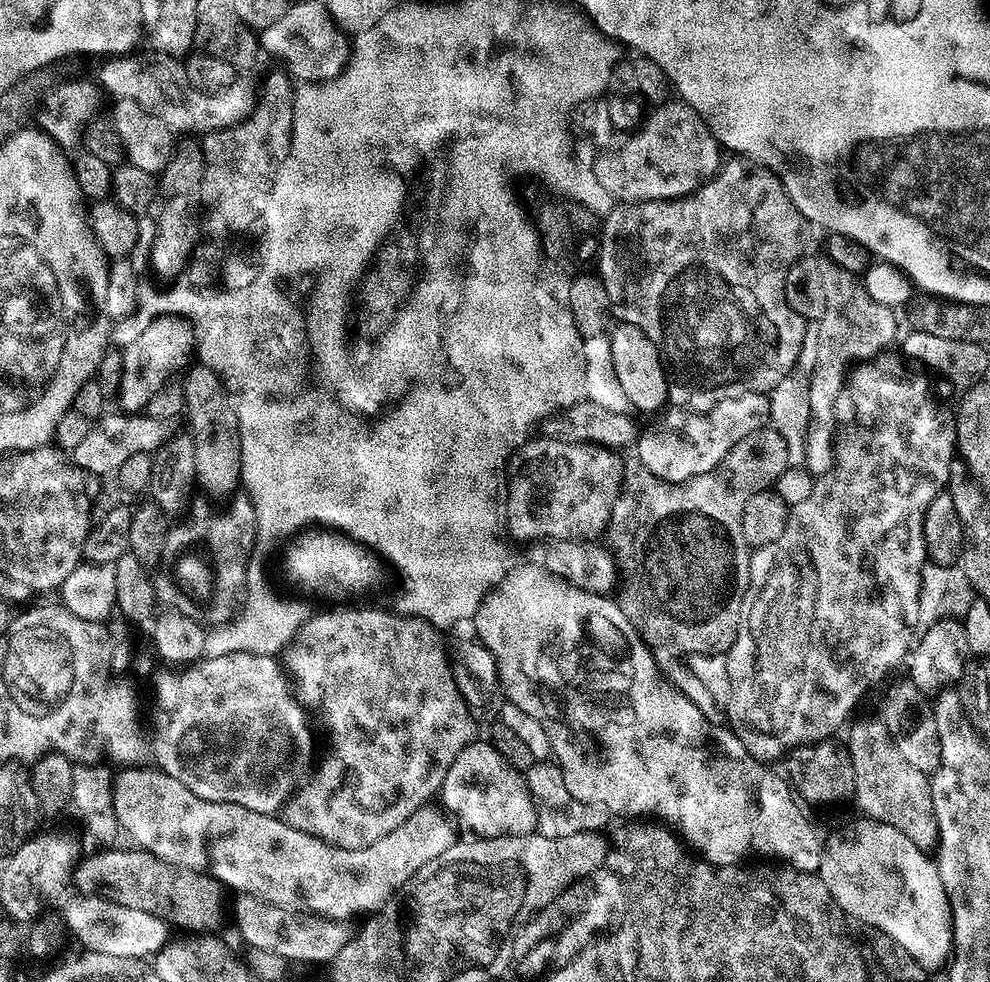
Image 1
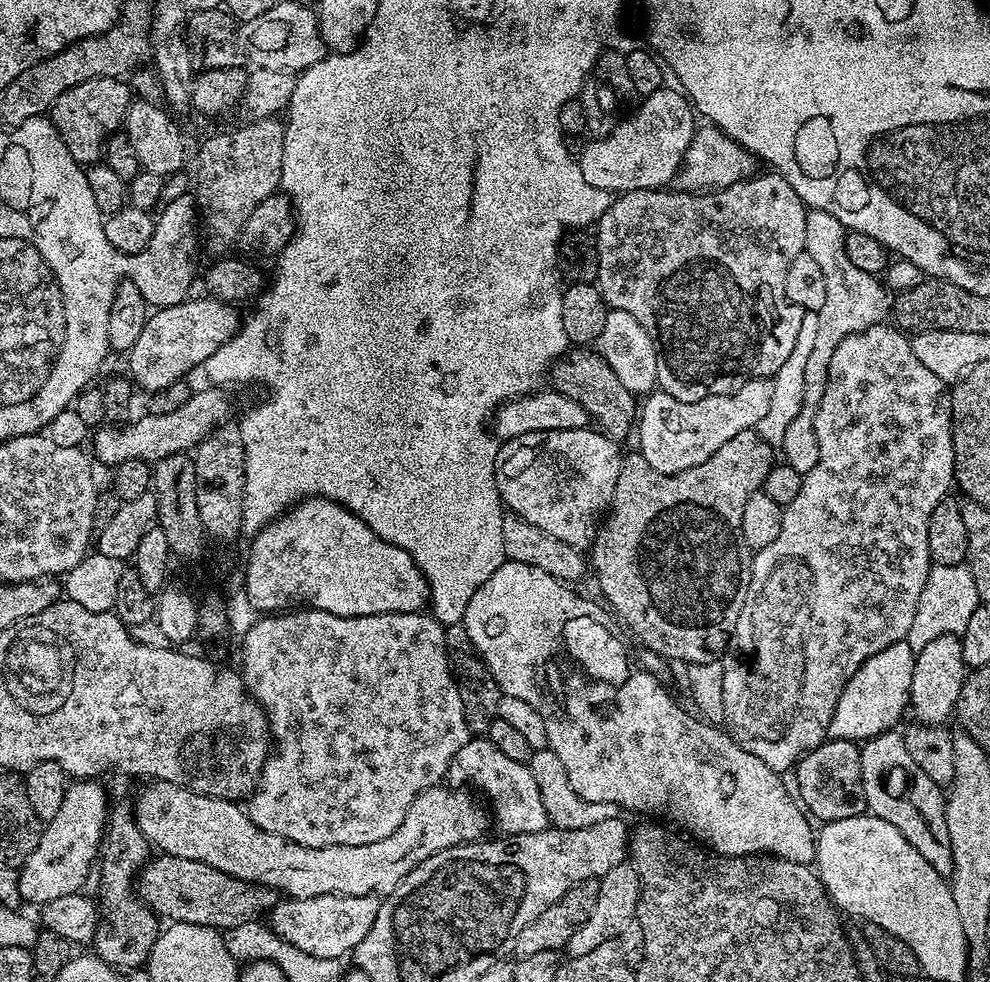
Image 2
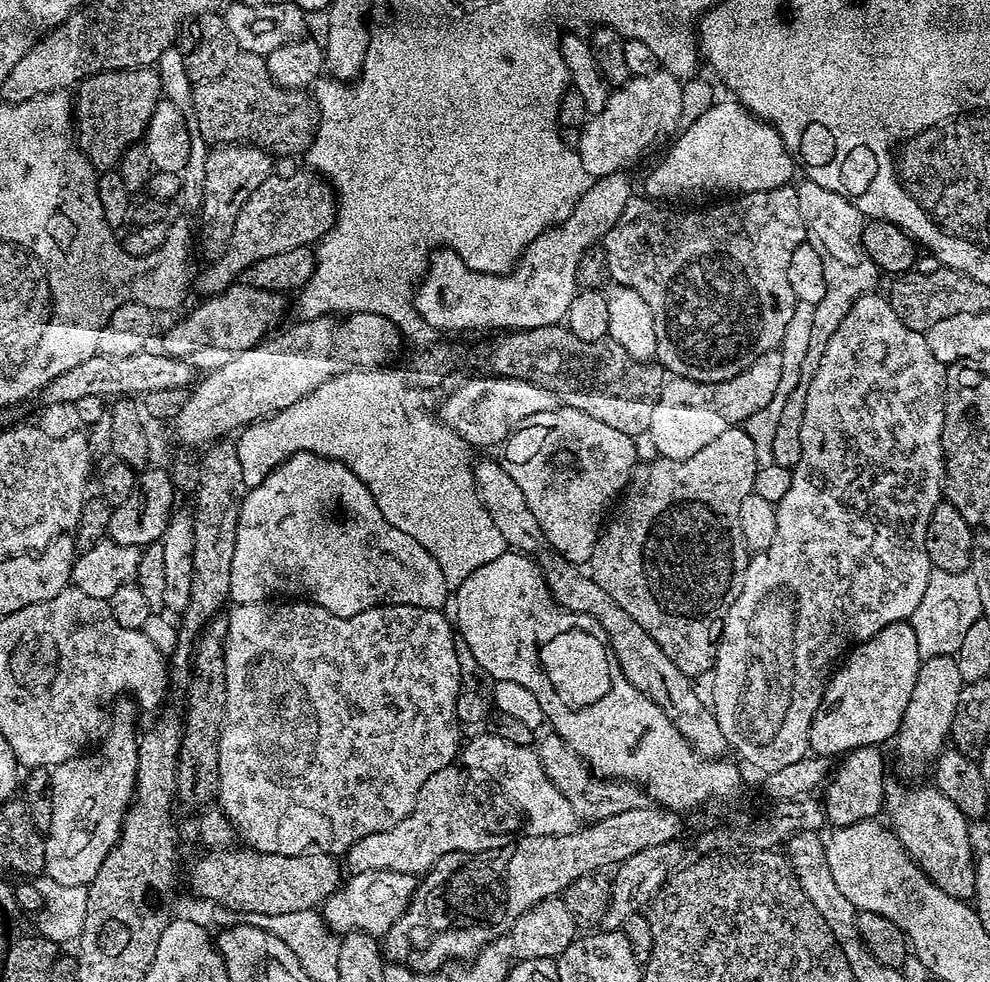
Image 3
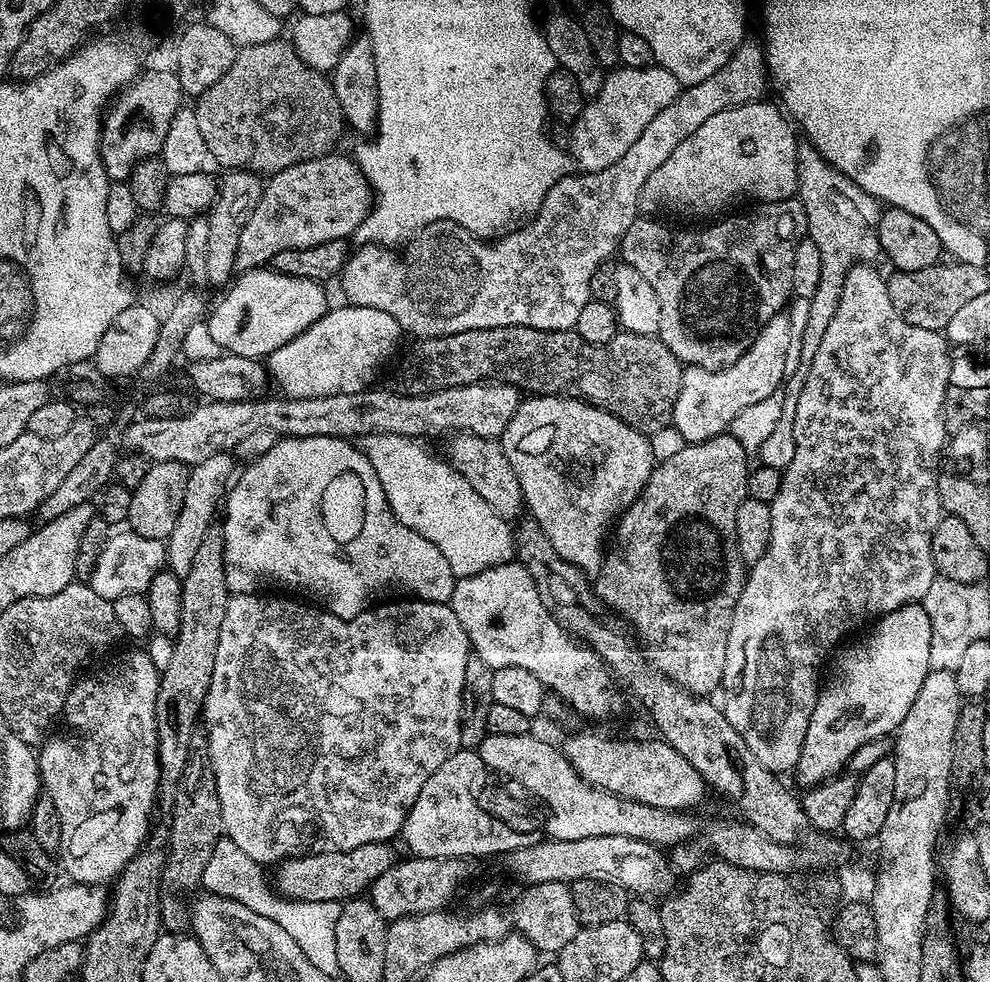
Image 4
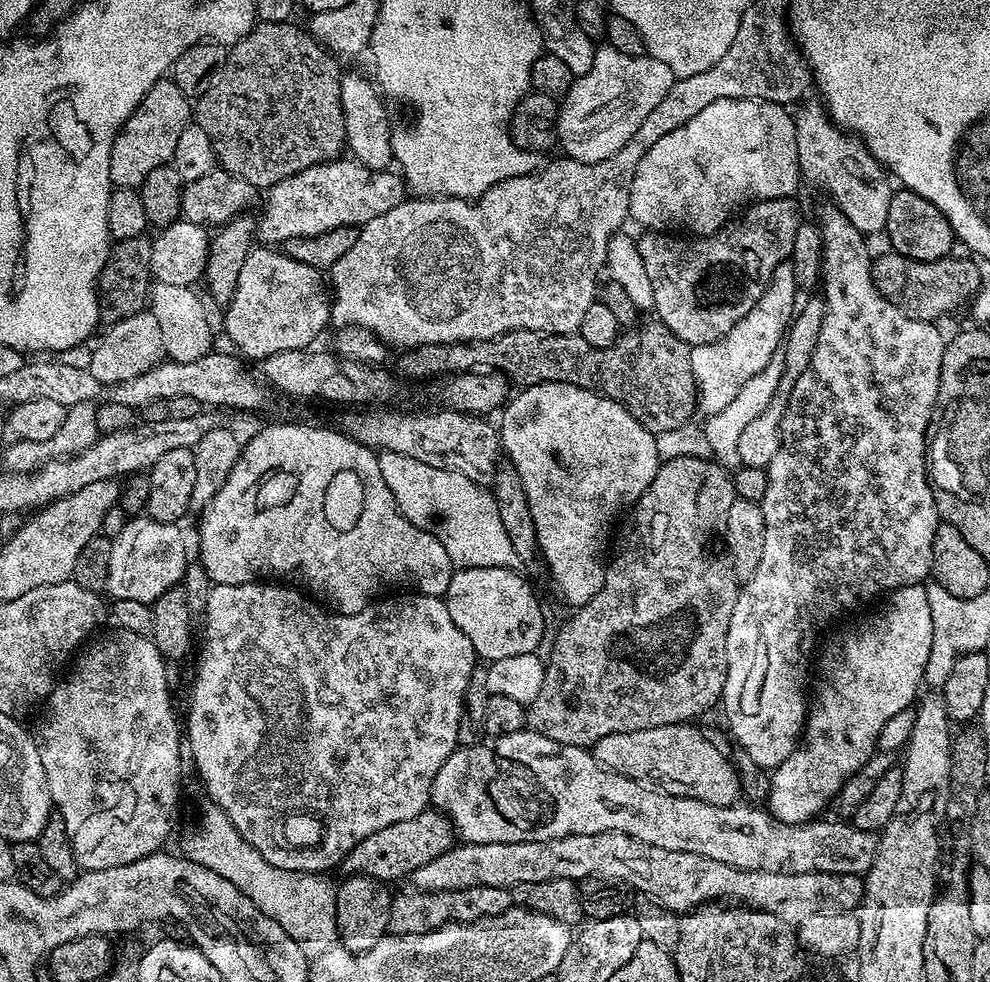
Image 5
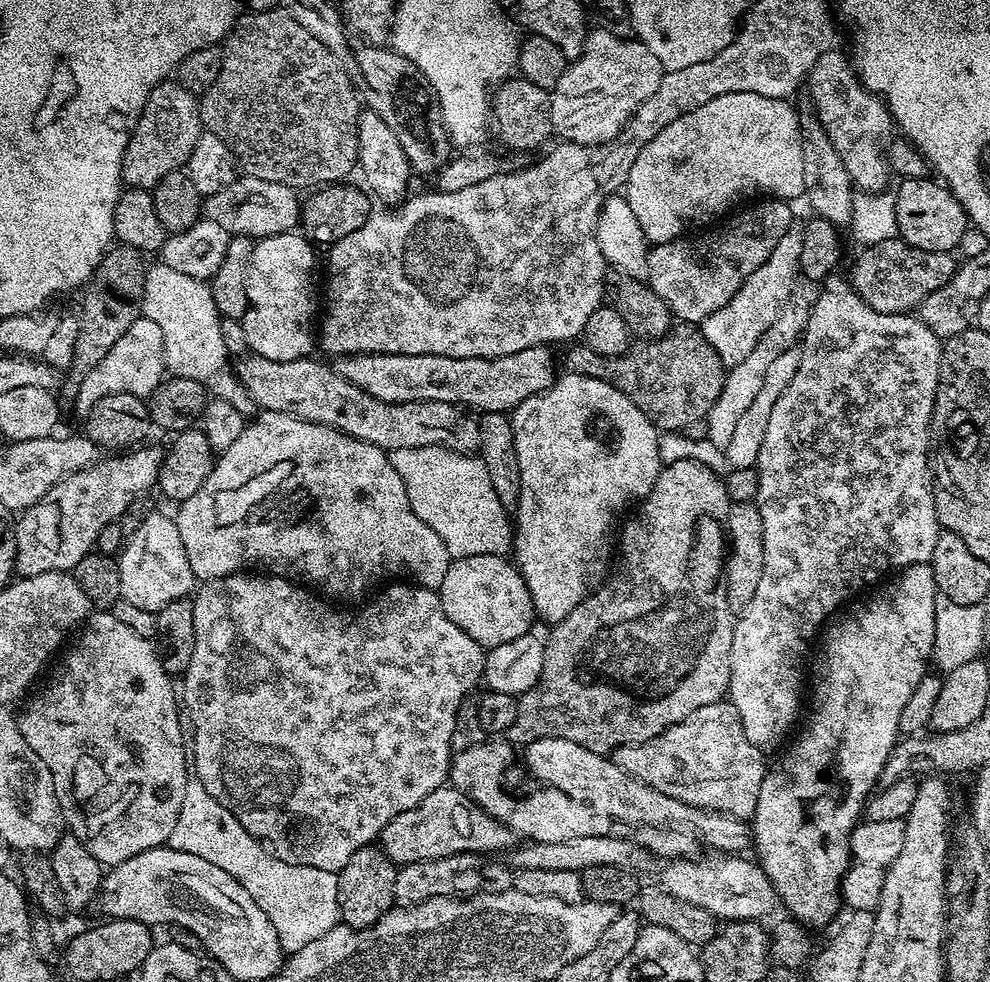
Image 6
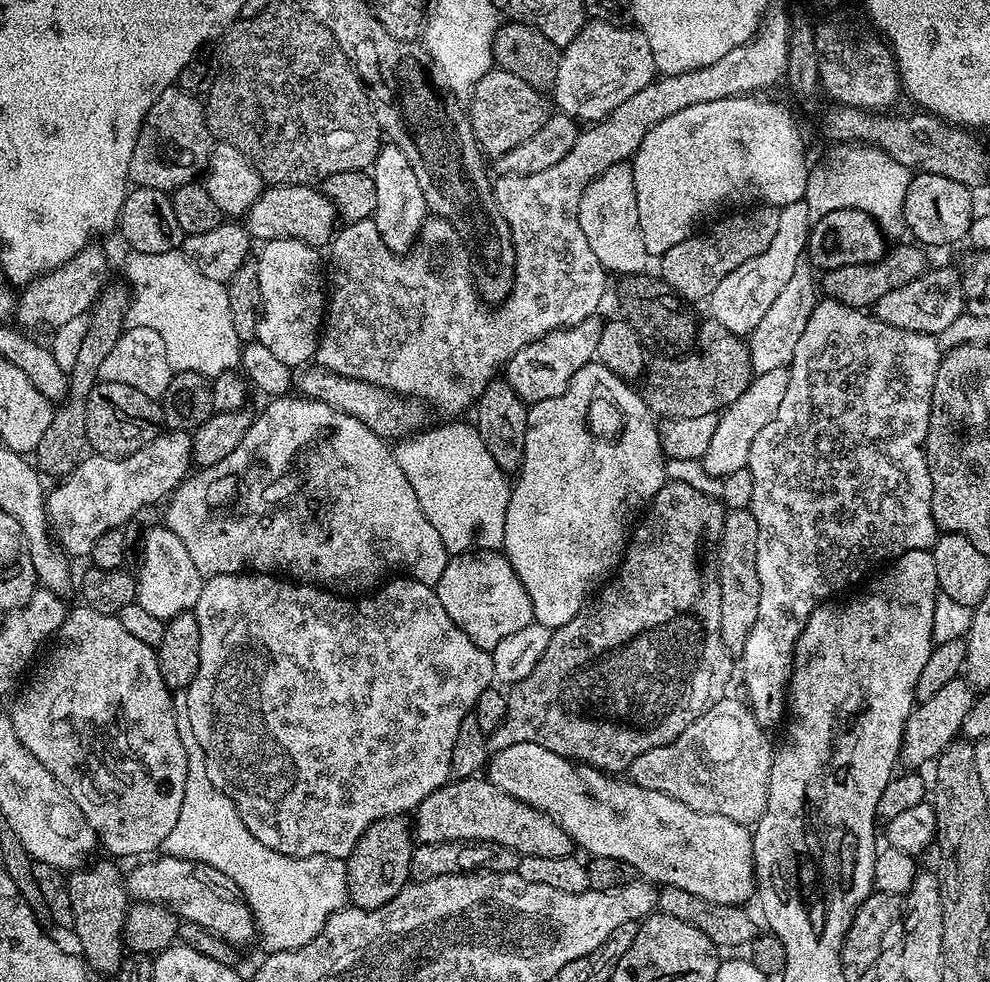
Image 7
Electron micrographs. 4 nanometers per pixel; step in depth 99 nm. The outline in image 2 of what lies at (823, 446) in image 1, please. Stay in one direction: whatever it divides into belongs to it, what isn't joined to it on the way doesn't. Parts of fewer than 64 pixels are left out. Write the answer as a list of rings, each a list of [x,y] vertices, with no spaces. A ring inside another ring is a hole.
[[[819,210],[809,211],[806,218],[805,249],[818,262],[822,270],[822,278],[826,278],[826,302],[822,310],[816,313],[818,326],[811,333],[812,344],[807,345],[806,378],[804,379],[804,393],[802,404],[794,422],[786,429],[786,436],[782,438],[779,451],[784,452],[783,463],[794,466],[801,474],[809,472],[818,462],[818,444],[814,434],[814,414],[818,410],[818,402],[822,400],[822,390],[826,388],[830,357],[851,332],[861,332],[872,324],[887,321],[890,316],[890,292],[877,277],[866,274],[866,270],[858,270],[858,266],[850,263],[844,250],[846,229],[834,218],[834,214]]]

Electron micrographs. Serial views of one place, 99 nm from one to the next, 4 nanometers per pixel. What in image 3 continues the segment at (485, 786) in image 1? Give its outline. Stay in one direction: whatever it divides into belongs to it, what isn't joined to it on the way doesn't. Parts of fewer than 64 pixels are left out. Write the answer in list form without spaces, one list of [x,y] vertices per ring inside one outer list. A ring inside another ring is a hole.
[[[486,730],[478,738],[467,741],[463,745],[462,760],[463,756],[462,764],[465,769],[489,776],[505,792],[508,800],[524,805],[531,820],[526,828],[527,835],[574,834],[582,826],[581,817],[577,816],[574,806],[566,802],[562,790],[558,790],[558,786],[554,786],[554,782],[546,776],[546,770],[542,768],[542,762],[538,758],[535,747],[523,748],[514,742],[506,742],[506,738],[498,738],[495,731]],[[538,804],[546,804],[544,812],[542,808],[538,808]]]

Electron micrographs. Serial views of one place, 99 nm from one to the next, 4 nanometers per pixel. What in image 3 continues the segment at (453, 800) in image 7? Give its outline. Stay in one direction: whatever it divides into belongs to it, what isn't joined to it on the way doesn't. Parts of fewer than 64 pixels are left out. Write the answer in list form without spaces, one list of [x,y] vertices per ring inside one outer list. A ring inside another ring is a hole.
[[[247,846],[240,847],[238,852],[232,852],[233,850],[212,850],[204,856],[196,865],[192,868],[192,873],[189,874],[188,880],[192,883],[192,892],[196,896],[201,896],[204,900],[213,900],[216,904],[221,904],[224,908],[229,908],[232,912],[249,912],[253,918],[259,918],[262,916],[281,916],[282,914],[294,914],[295,912],[310,912],[319,909],[323,905],[325,900],[334,895],[340,888],[342,883],[342,875],[340,876],[340,864],[335,855],[326,852],[314,852],[311,854],[305,854],[302,856],[283,856],[282,854],[266,854],[265,852],[254,852]]]

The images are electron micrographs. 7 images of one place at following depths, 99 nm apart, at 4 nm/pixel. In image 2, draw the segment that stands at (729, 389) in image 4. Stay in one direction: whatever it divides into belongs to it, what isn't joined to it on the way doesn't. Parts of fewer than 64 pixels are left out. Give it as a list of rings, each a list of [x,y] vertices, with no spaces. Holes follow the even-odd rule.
[[[768,378],[751,380],[730,394],[718,394],[698,402],[678,402],[678,398],[670,394],[653,391],[645,399],[649,399],[645,404],[643,401],[638,412],[638,451],[654,470],[662,474],[678,474],[682,470],[690,470],[706,462],[706,458],[710,458],[718,446],[730,442],[734,434],[755,428],[770,407],[771,393],[772,380]]]

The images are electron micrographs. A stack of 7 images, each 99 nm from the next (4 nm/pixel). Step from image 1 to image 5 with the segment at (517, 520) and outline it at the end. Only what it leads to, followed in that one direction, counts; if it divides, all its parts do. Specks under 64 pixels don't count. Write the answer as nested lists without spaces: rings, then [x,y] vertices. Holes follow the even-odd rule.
[[[566,382],[529,384],[521,387],[517,392],[520,393],[517,396],[515,393],[503,405],[502,411],[499,413],[499,416],[501,415],[500,420],[498,419],[500,442],[512,467],[518,470],[518,478],[522,478],[522,486],[526,486],[526,502],[530,502],[530,514],[534,517],[534,530],[538,530],[538,546],[540,547],[542,564],[544,560],[549,574],[552,575],[552,584],[556,587],[557,594],[566,603],[572,604],[573,609],[577,609],[584,604],[589,604],[594,598],[594,594],[598,594],[598,590],[604,588],[606,553],[609,551],[608,535],[611,534],[616,519],[620,515],[623,517],[629,509],[635,506],[642,498],[644,491],[650,486],[650,482],[654,482],[654,474],[660,469],[662,455],[660,456],[660,448],[656,445],[657,437],[650,430],[646,430],[646,426],[642,426],[642,422],[638,422],[638,418],[634,418],[634,414],[630,414],[630,410],[626,410],[623,404],[614,402],[609,396],[602,395],[601,392],[586,390],[582,386],[570,386]]]

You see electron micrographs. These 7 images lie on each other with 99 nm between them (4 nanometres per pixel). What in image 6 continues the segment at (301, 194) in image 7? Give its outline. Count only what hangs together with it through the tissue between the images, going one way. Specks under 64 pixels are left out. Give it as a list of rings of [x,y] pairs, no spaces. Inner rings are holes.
[[[243,175],[205,197],[202,212],[205,219],[216,222],[229,236],[246,236],[257,240],[293,231],[299,225],[302,204],[297,196],[295,189],[282,183],[270,183],[266,179]]]

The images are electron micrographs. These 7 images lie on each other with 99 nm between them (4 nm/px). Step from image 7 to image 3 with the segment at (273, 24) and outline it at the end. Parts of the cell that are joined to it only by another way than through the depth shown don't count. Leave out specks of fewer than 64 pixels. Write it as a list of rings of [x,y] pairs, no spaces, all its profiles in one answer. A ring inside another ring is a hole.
[[[253,52],[240,56],[218,78],[193,87],[193,112],[198,131],[212,146],[227,146],[237,142],[263,148],[273,157],[307,153],[316,137],[318,109],[311,95],[303,91],[282,88],[267,69],[265,57]]]

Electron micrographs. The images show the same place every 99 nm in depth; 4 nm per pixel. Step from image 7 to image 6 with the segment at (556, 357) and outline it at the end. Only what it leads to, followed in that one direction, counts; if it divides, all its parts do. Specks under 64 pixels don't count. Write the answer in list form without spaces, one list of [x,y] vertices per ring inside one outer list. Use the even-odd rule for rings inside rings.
[[[541,346],[527,348],[518,354],[499,356],[493,360],[454,359],[430,354],[407,356],[385,352],[360,352],[357,356],[339,357],[334,367],[337,374],[346,378],[346,382],[358,386],[358,390],[366,390],[366,394],[382,402],[450,402],[480,414],[507,413],[526,402],[526,398],[547,390],[558,378],[552,352],[551,347]]]

